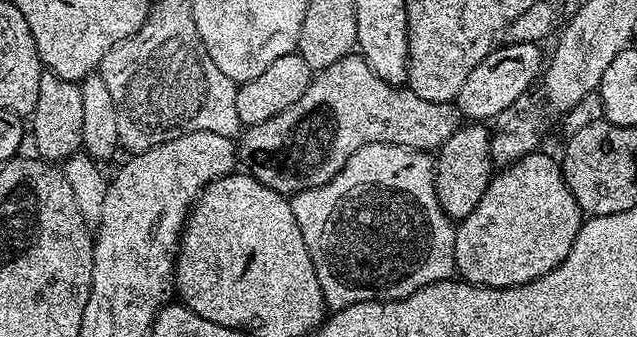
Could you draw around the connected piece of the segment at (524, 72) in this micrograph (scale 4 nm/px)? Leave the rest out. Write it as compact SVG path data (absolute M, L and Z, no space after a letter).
M511 41L506 47L501 45L490 51L487 58L471 69L467 81L463 81L463 89L459 89L455 100L457 110L466 120L471 119L469 121L496 120L508 107L523 98L529 86L532 88L538 82L543 71L541 49L536 43Z

